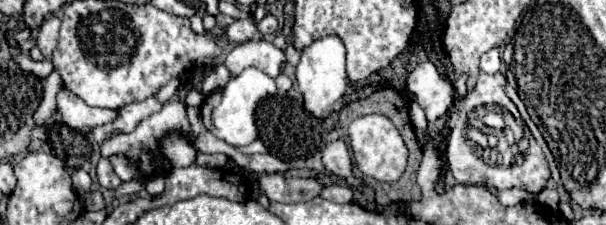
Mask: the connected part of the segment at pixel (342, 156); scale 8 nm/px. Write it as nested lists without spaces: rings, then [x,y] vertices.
[[[338,139],[338,141],[334,141],[334,143],[324,147],[324,151],[322,151],[322,163],[324,163],[324,167],[330,173],[334,173],[340,179],[350,177],[352,169],[354,169],[352,155],[350,155],[350,151],[348,151],[348,147],[346,147],[346,143],[342,139]]]

